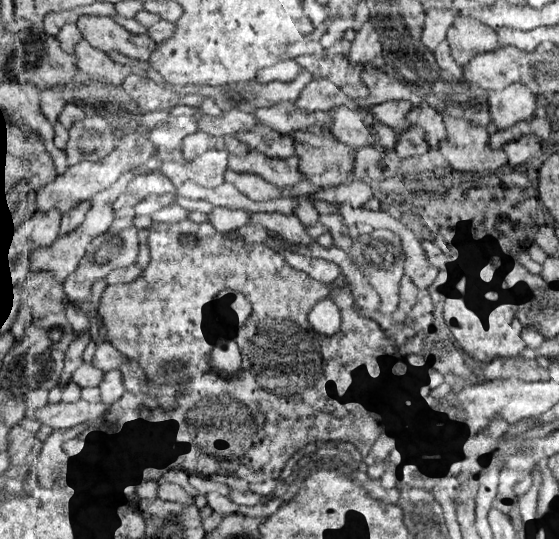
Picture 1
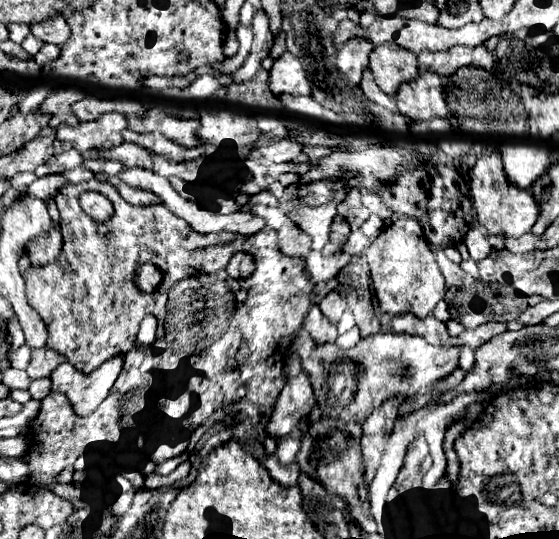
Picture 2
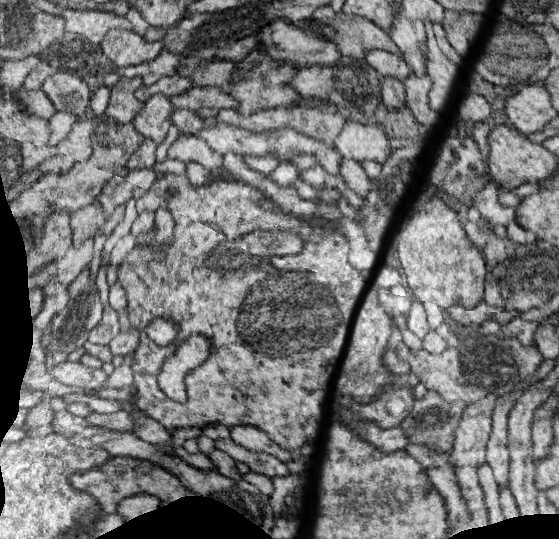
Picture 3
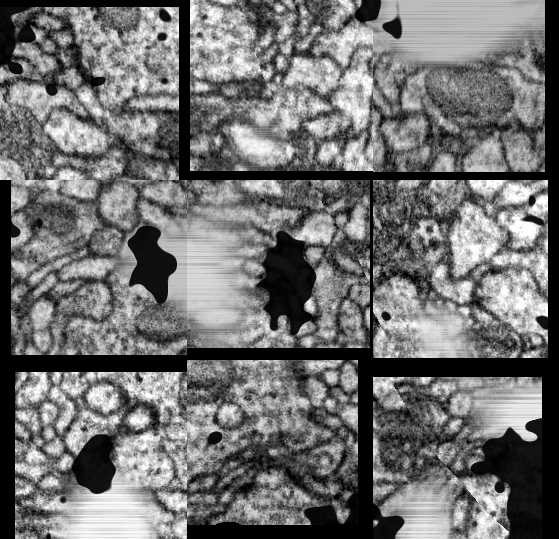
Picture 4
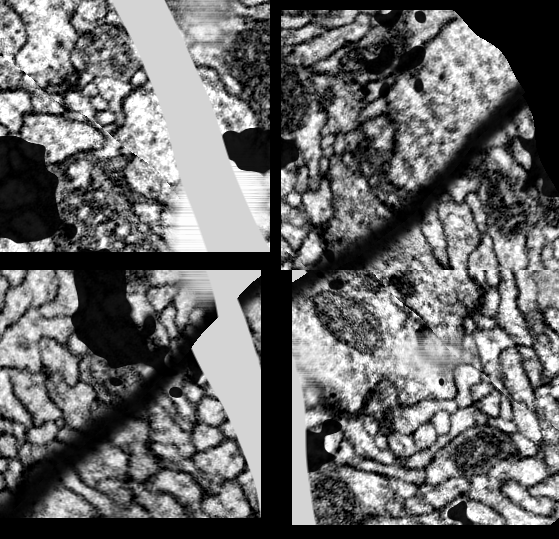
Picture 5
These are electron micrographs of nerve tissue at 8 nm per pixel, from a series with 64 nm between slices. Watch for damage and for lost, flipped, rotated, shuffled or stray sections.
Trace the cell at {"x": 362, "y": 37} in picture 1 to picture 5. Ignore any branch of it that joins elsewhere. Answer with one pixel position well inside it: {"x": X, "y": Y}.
{"x": 30, "y": 388}

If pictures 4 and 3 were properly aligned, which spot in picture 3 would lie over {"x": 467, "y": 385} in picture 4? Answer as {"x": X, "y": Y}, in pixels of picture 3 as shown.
{"x": 516, "y": 306}

